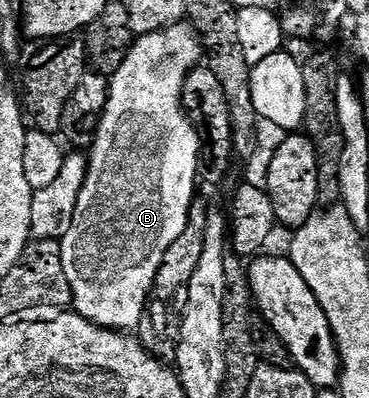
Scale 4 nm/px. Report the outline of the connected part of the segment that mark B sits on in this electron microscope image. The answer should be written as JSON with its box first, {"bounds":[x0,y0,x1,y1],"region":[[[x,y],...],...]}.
{"bounds":[60,21,204,333],"region":[[[179,21],[165,27],[163,31],[153,31],[147,35],[137,36],[134,44],[130,46],[130,52],[124,57],[124,65],[120,65],[120,69],[116,69],[116,73],[109,76],[110,96],[108,97],[108,105],[102,114],[98,131],[93,137],[92,146],[89,148],[91,151],[88,151],[86,180],[80,189],[80,197],[76,201],[76,213],[72,217],[72,225],[66,236],[60,241],[62,244],[62,264],[64,265],[64,273],[68,277],[73,310],[77,314],[83,315],[88,322],[96,324],[97,327],[123,333],[133,332],[137,328],[138,322],[145,316],[146,303],[150,299],[150,290],[156,281],[156,273],[160,273],[164,253],[168,253],[172,241],[176,241],[188,225],[190,207],[196,198],[194,178],[200,175],[200,136],[195,120],[187,115],[186,109],[182,105],[182,90],[186,84],[186,78],[194,72],[195,67],[203,62],[203,59],[204,47],[194,27]]]}

